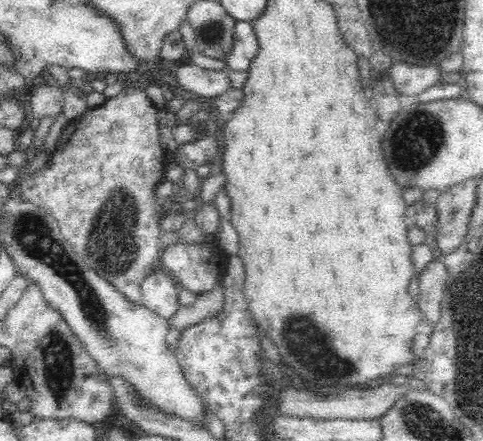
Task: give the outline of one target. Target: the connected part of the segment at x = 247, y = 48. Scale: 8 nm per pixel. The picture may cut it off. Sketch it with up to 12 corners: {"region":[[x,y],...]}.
{"region":[[254,20],[235,23],[231,70],[248,70],[259,53]]}

